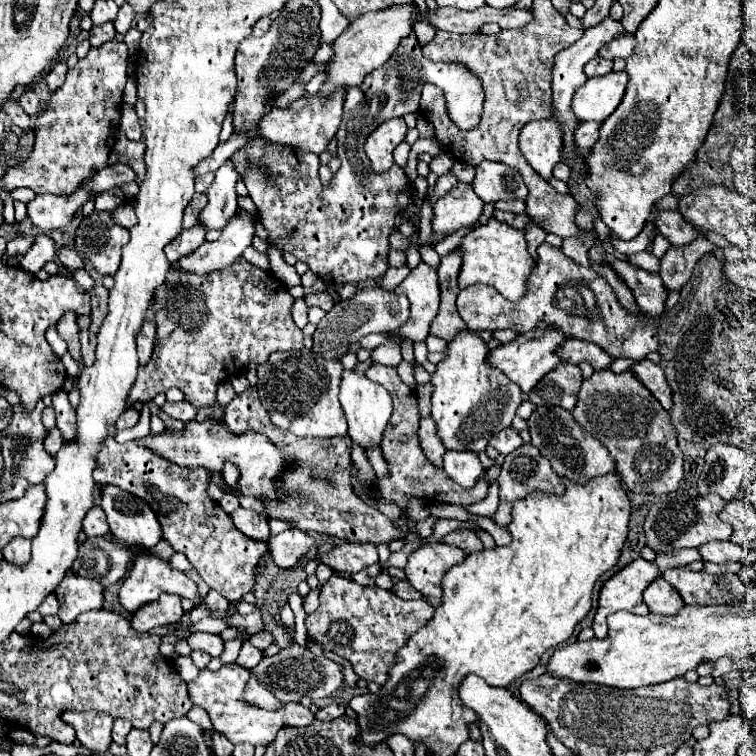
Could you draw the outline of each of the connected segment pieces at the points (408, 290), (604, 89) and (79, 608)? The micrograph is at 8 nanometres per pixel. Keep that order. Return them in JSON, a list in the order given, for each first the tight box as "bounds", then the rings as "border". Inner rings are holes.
[{"bounds":[396,262,440,342],"border":[[[421,262],[404,280],[396,294],[404,294],[412,308],[410,308],[410,320],[396,330],[396,334],[410,338],[412,342],[422,342],[428,336],[430,322],[434,320],[440,304],[440,286],[436,270]]]},{"bounds":[572,72,628,122],"border":[[[610,72],[606,76],[590,78],[578,92],[574,94],[572,108],[576,116],[584,120],[604,122],[624,98],[628,84],[626,72]]]},{"bounds":[54,576,104,624],"border":[[[66,576],[60,586],[54,590],[60,610],[58,616],[64,624],[72,624],[72,620],[78,618],[78,614],[94,608],[104,606],[104,586],[90,578],[80,576]],[[76,580],[76,584],[72,584]],[[80,580],[80,584],[78,584]]]}]

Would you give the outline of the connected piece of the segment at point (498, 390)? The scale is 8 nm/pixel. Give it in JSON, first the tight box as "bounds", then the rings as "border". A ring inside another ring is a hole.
{"bounds":[430,330,524,452],"border":[[[462,330],[448,342],[444,350],[446,356],[436,364],[436,372],[430,378],[434,386],[432,418],[438,426],[438,436],[448,450],[482,452],[496,432],[512,426],[512,418],[524,402],[520,386],[512,384],[508,376],[488,364],[488,352],[486,342],[476,332]]]}

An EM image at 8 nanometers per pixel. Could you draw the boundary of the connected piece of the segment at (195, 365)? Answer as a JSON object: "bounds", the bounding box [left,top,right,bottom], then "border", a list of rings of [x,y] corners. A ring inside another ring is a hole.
{"bounds":[128,258,302,408],"border":[[[236,258],[232,268],[224,268],[218,272],[210,272],[202,278],[198,288],[198,276],[184,274],[178,268],[170,266],[168,280],[156,290],[152,300],[152,310],[156,312],[156,348],[148,360],[148,364],[138,368],[136,384],[132,384],[132,392],[128,392],[128,406],[134,402],[150,402],[156,394],[168,392],[172,386],[180,388],[186,394],[186,400],[196,408],[216,406],[216,391],[222,380],[228,380],[232,372],[240,372],[246,364],[262,364],[276,350],[300,350],[302,330],[296,328],[290,308],[294,300],[286,294],[286,288],[270,274],[264,272],[244,258]]]}

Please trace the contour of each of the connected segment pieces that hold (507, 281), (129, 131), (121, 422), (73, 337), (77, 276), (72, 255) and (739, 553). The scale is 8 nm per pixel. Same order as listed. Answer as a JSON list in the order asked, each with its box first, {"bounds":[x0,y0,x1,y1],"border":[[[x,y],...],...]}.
[{"bounds":[458,218,534,302],"border":[[[490,218],[480,228],[470,230],[462,238],[458,248],[462,252],[462,266],[458,276],[460,288],[468,288],[472,284],[486,284],[496,288],[510,302],[518,302],[520,296],[524,296],[526,280],[534,268],[534,260],[528,254],[522,230],[516,230],[504,222],[498,222],[496,218]]]},{"bounds":[120,104,142,140],"border":[[[124,104],[124,108],[122,108],[122,118],[120,118],[120,126],[122,126],[122,132],[124,132],[130,140],[140,140],[140,138],[142,138],[140,120],[138,120],[138,116],[136,116],[134,106]]]},{"bounds":[116,408,140,430],"border":[[[126,408],[126,410],[120,414],[120,418],[116,420],[116,430],[124,430],[124,428],[136,426],[138,418],[140,418],[140,414],[138,414],[136,408]]]},{"bounds":[56,312,84,370],"border":[[[66,312],[64,318],[58,322],[56,330],[64,338],[64,342],[68,344],[68,354],[78,362],[78,368],[82,370],[84,368],[84,362],[82,362],[82,356],[80,356],[80,338],[78,338],[80,328],[76,324],[76,314]]]},{"bounds":[71,269,94,292],"border":[[[78,269],[71,273],[72,279],[84,291],[89,292],[94,287],[94,281],[85,269]]]},{"bounds":[58,246,84,270],"border":[[[62,246],[62,248],[58,250],[58,258],[60,258],[60,262],[62,262],[64,268],[70,268],[70,270],[74,270],[74,268],[84,268],[82,258],[80,258],[72,248],[68,248],[68,246]]]},{"bounds":[698,540,746,562],"border":[[[730,540],[726,542],[710,542],[710,544],[702,544],[698,548],[700,556],[704,562],[728,562],[728,560],[742,560],[746,554],[746,548],[740,544],[734,544]]]}]

